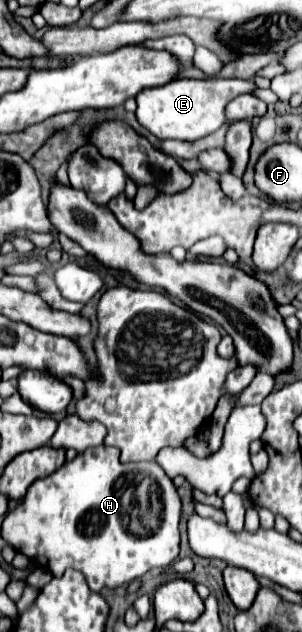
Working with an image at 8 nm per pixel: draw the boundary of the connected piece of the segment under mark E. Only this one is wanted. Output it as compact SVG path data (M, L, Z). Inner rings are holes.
M172 80L164 86L146 88L136 96L136 118L156 138L198 140L226 124L226 104L240 94L254 90L252 80Z

